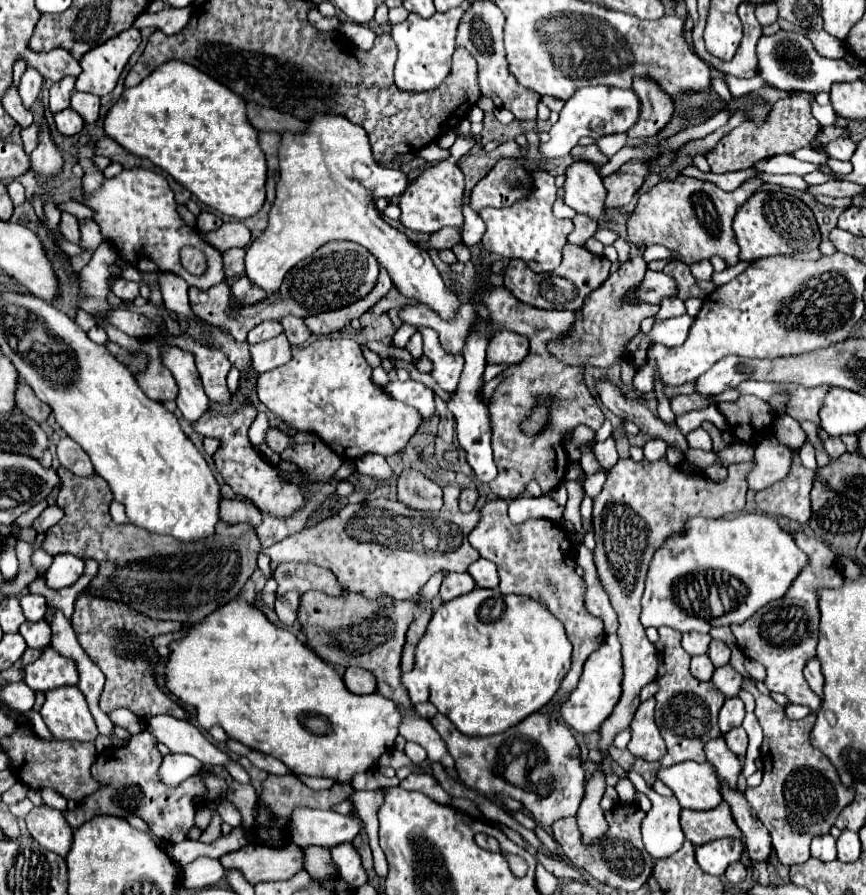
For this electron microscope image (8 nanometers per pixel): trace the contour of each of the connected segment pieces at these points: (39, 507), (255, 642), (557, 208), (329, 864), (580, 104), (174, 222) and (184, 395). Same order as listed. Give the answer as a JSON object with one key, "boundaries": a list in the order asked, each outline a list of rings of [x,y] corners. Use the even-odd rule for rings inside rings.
{"boundaries":[[[[43,499],[43,501],[39,501],[37,505],[33,505],[27,513],[23,513],[15,523],[13,523],[12,526],[19,526],[21,528],[26,528],[32,525],[34,519],[37,519],[39,517],[39,513],[43,511],[47,507],[47,499]]],[[[243,597],[213,611],[211,617],[187,625],[185,635],[179,641],[171,641],[169,649],[165,685],[183,705],[195,707],[199,725],[205,731],[213,725],[221,725],[229,737],[241,741],[249,749],[277,757],[293,773],[331,777],[337,783],[349,783],[355,773],[373,767],[375,761],[395,743],[401,715],[391,699],[379,693],[355,695],[347,691],[341,675],[329,663],[319,659],[293,633],[275,627],[261,609],[247,603]],[[303,713],[325,717],[331,731],[327,735],[309,733],[299,721],[299,715]]],[[[562,188],[558,189],[557,199],[553,205],[553,214],[557,218],[573,218],[576,213],[573,209],[567,206],[564,202],[564,192]]],[[[310,846],[301,847],[301,851],[303,851],[303,869],[305,869],[309,875],[313,875],[315,878],[338,876],[338,871],[333,866],[333,861],[328,849],[319,846]]],[[[581,87],[575,95],[565,101],[565,107],[559,113],[559,121],[551,127],[549,141],[539,145],[537,151],[545,159],[557,159],[569,155],[581,137],[599,139],[611,133],[627,133],[627,129],[639,119],[639,99],[631,89],[613,89],[613,87]]],[[[123,169],[117,177],[103,179],[101,187],[85,193],[81,185],[69,191],[69,197],[77,203],[87,205],[95,211],[93,221],[101,227],[103,241],[107,241],[121,259],[133,265],[141,273],[175,273],[183,277],[191,287],[197,289],[211,289],[225,281],[223,275],[223,255],[209,243],[199,237],[199,231],[193,225],[187,225],[181,215],[177,213],[177,201],[167,179],[149,169]],[[191,245],[205,251],[209,269],[203,277],[195,277],[187,273],[179,261],[181,247]]],[[[163,345],[161,351],[163,351],[165,367],[173,373],[179,385],[177,407],[187,421],[195,423],[211,409],[211,403],[203,391],[203,385],[201,385],[197,367],[195,367],[195,359],[191,353],[185,353],[177,347]]]]}

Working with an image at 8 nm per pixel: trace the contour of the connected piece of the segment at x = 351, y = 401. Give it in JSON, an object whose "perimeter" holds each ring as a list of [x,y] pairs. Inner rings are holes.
{"perimeter":[[[321,337],[313,341],[307,347],[293,347],[291,359],[275,367],[257,379],[257,395],[263,405],[267,405],[269,411],[273,411],[283,423],[287,423],[289,429],[315,433],[323,443],[327,443],[341,459],[359,459],[369,453],[379,455],[395,455],[399,449],[403,449],[409,439],[417,433],[423,419],[419,419],[419,411],[413,407],[407,407],[405,403],[399,403],[391,399],[371,377],[371,365],[365,361],[361,347],[353,339],[331,339]]]}

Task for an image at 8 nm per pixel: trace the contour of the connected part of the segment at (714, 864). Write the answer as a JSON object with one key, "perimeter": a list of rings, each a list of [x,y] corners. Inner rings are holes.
{"perimeter":[[[723,839],[721,843],[711,841],[701,847],[695,847],[695,859],[697,859],[699,867],[705,873],[717,875],[717,877],[723,875],[727,865],[741,861],[741,853],[743,853],[743,843],[735,843],[729,839]]]}

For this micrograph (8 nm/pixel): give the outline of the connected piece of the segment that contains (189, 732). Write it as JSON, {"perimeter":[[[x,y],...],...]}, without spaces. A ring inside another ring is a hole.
{"perimeter":[[[155,715],[145,721],[147,729],[165,743],[173,753],[189,753],[203,765],[222,765],[232,778],[240,783],[250,783],[251,778],[244,768],[229,758],[227,753],[217,749],[195,725],[169,715]]]}

